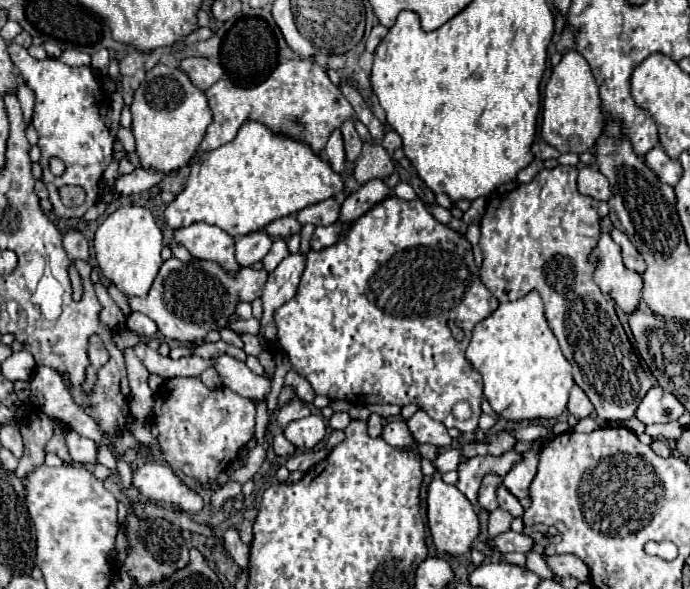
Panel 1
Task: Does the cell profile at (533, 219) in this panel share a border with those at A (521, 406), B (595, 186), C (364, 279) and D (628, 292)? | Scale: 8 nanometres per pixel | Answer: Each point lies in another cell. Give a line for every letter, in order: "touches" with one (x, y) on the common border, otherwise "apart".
A: touches (548, 325)
B: touches (582, 192)
C: touches (482, 282)
D: touches (596, 265)

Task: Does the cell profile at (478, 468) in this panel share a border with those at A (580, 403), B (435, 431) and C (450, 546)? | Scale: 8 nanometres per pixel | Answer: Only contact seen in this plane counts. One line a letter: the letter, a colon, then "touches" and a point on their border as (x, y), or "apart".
A: apart
B: apart
C: touches (466, 497)

